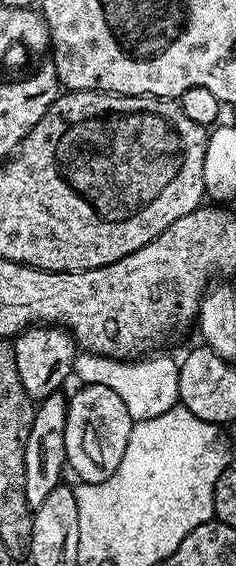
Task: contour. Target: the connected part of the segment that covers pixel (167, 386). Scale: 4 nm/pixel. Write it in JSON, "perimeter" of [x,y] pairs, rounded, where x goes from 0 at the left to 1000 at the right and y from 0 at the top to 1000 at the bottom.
{"perimeter":[[[343,620],[322,631],[314,664],[318,670],[339,670],[343,680],[411,678],[483,689],[483,696],[534,710],[534,724],[559,733],[564,744],[669,739],[669,731],[703,731],[703,724],[750,719],[763,703],[763,645],[742,634],[729,638],[720,631],[678,627],[695,625],[661,625],[640,633],[496,633]]]}

